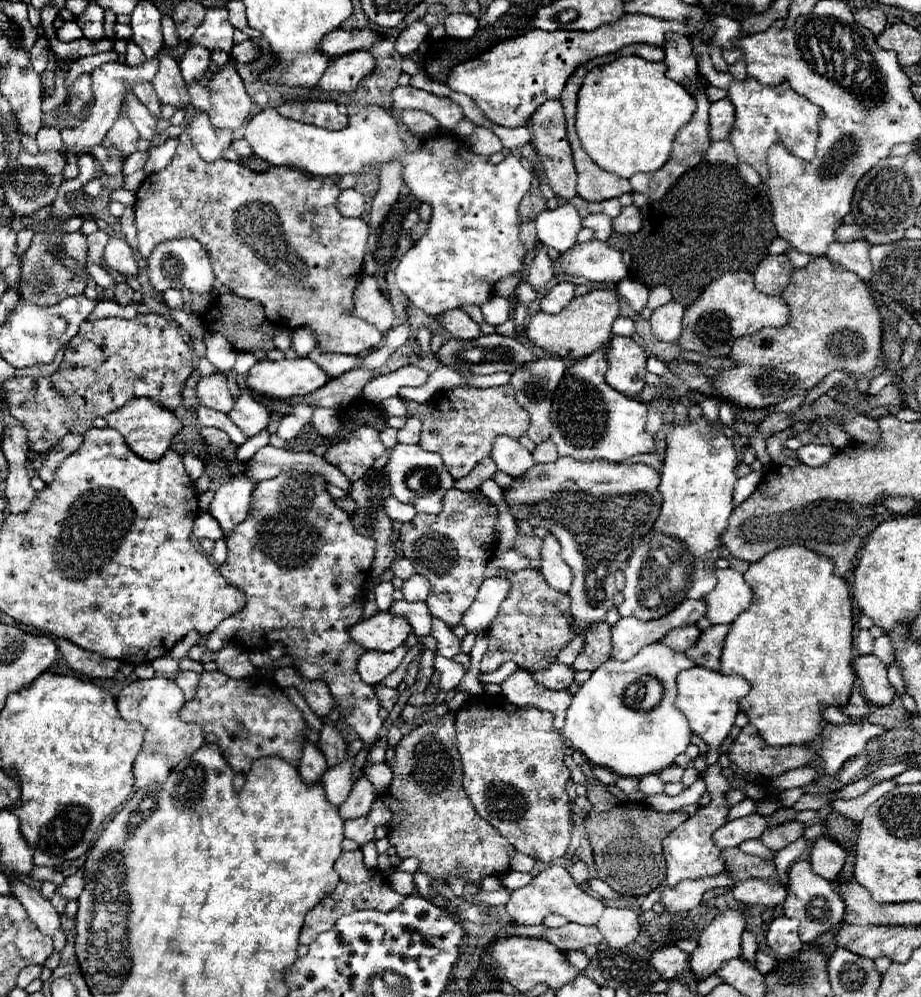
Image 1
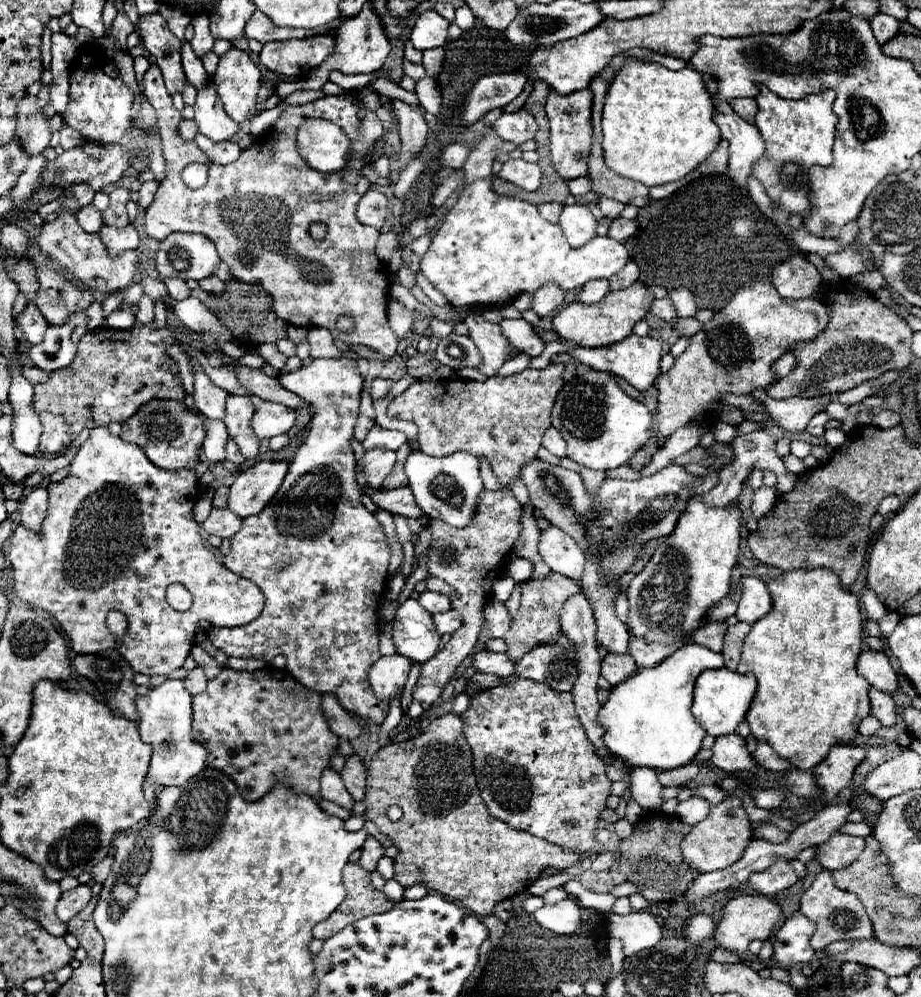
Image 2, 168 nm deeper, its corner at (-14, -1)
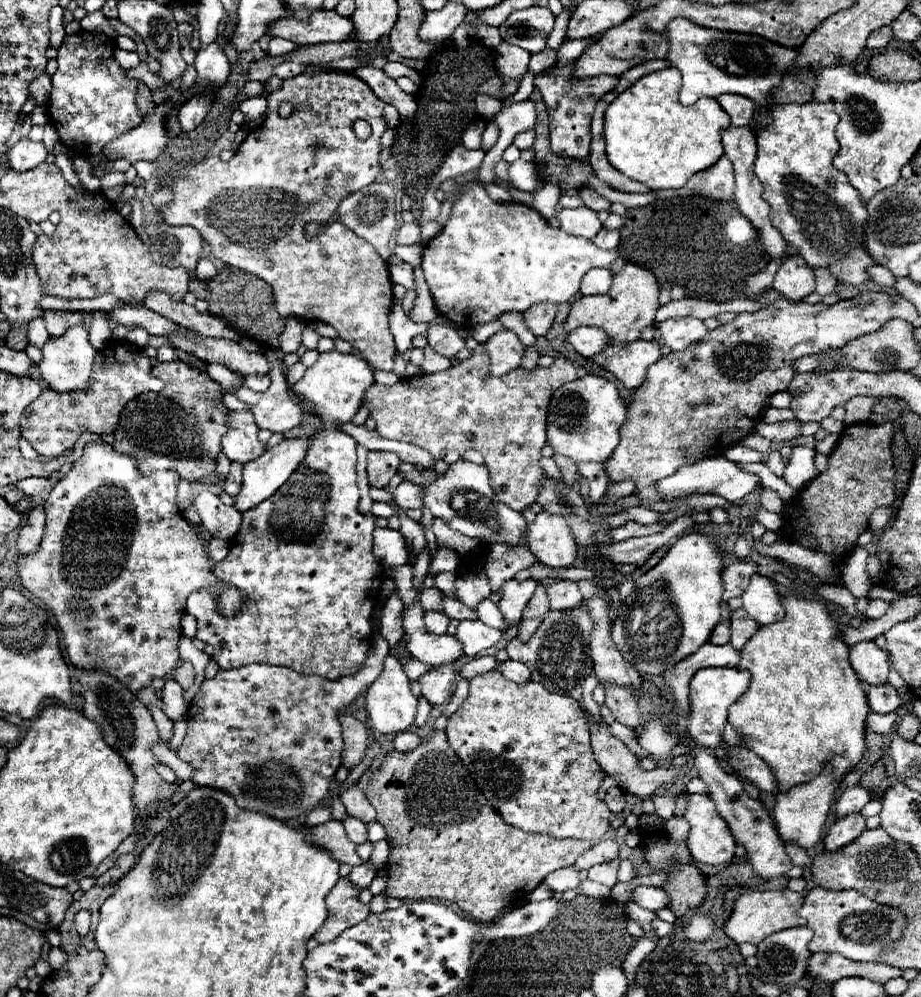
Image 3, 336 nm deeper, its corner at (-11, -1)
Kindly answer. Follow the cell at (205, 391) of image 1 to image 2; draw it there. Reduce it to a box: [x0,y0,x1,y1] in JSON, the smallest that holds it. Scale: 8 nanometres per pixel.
[226,395,258,459]

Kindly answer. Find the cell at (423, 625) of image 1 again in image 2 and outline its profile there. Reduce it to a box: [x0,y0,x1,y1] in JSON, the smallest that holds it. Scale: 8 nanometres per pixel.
[434,609,462,635]

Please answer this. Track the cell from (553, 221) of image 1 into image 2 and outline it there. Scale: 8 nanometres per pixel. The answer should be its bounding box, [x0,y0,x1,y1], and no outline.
[558,205,596,247]

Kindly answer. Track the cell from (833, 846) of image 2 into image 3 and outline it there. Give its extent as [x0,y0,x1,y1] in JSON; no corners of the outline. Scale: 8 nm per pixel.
[825,813,865,851]

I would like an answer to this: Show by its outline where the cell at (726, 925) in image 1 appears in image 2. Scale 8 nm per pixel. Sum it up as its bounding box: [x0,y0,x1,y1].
[714,893,784,951]

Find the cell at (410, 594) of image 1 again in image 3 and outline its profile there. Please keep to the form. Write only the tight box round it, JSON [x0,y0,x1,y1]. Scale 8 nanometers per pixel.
[425,611,451,633]

